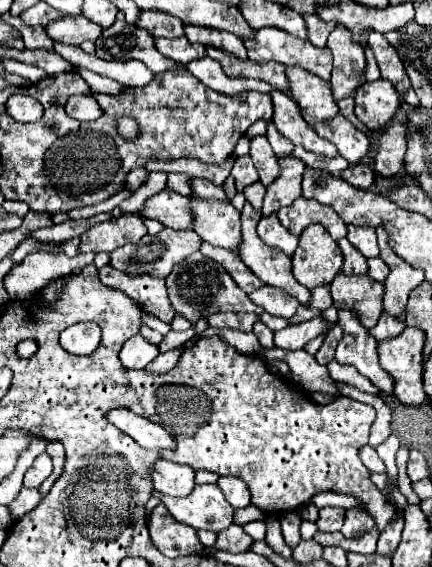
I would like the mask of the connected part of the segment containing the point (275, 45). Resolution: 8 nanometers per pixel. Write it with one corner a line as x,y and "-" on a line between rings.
260,28
252,40
244,40
248,58
256,62
278,60
284,66
304,66
308,72
330,80
332,54
328,48
316,48
310,40
292,36
280,28

